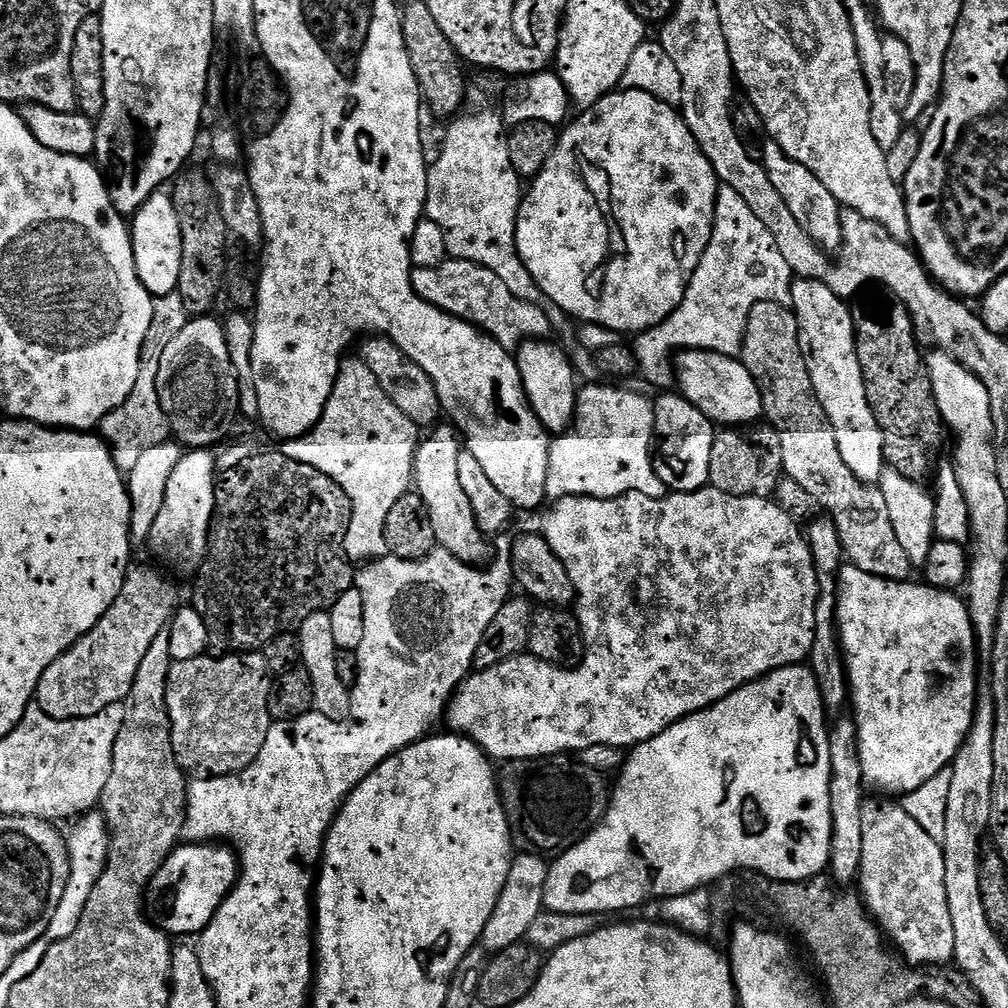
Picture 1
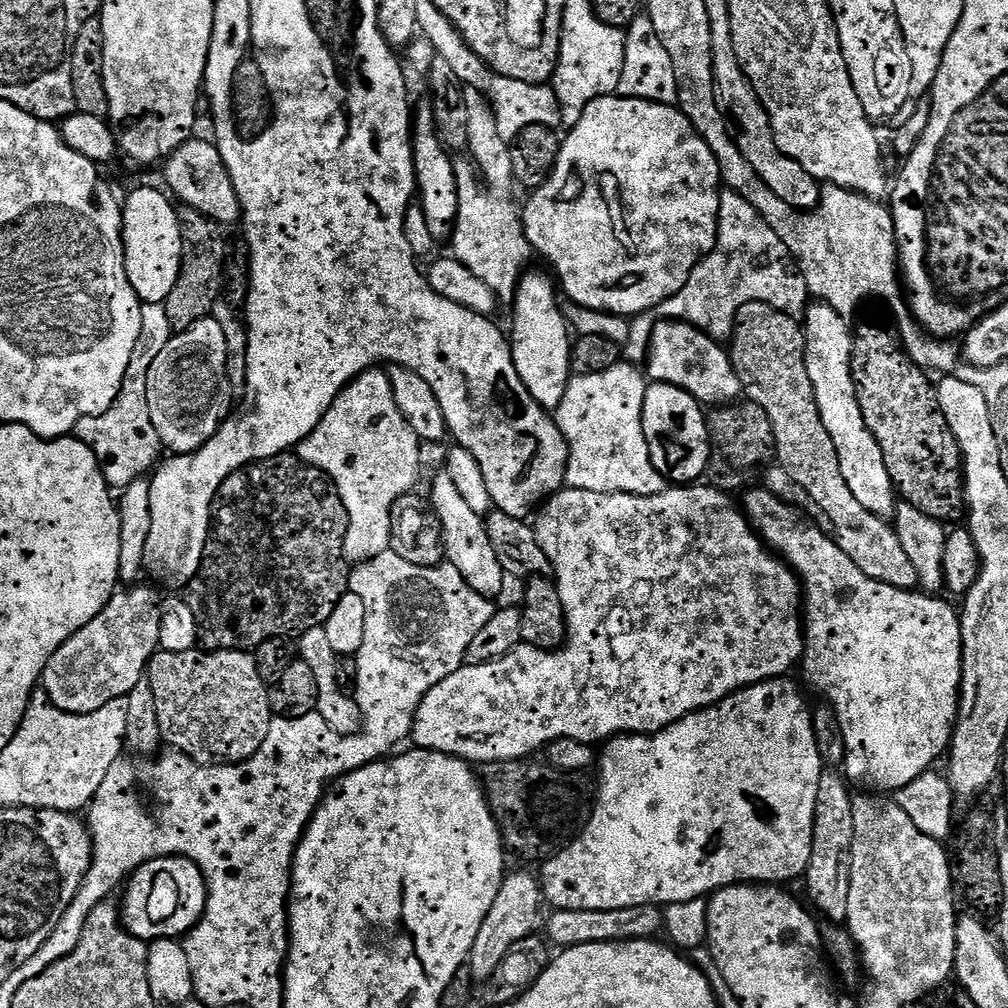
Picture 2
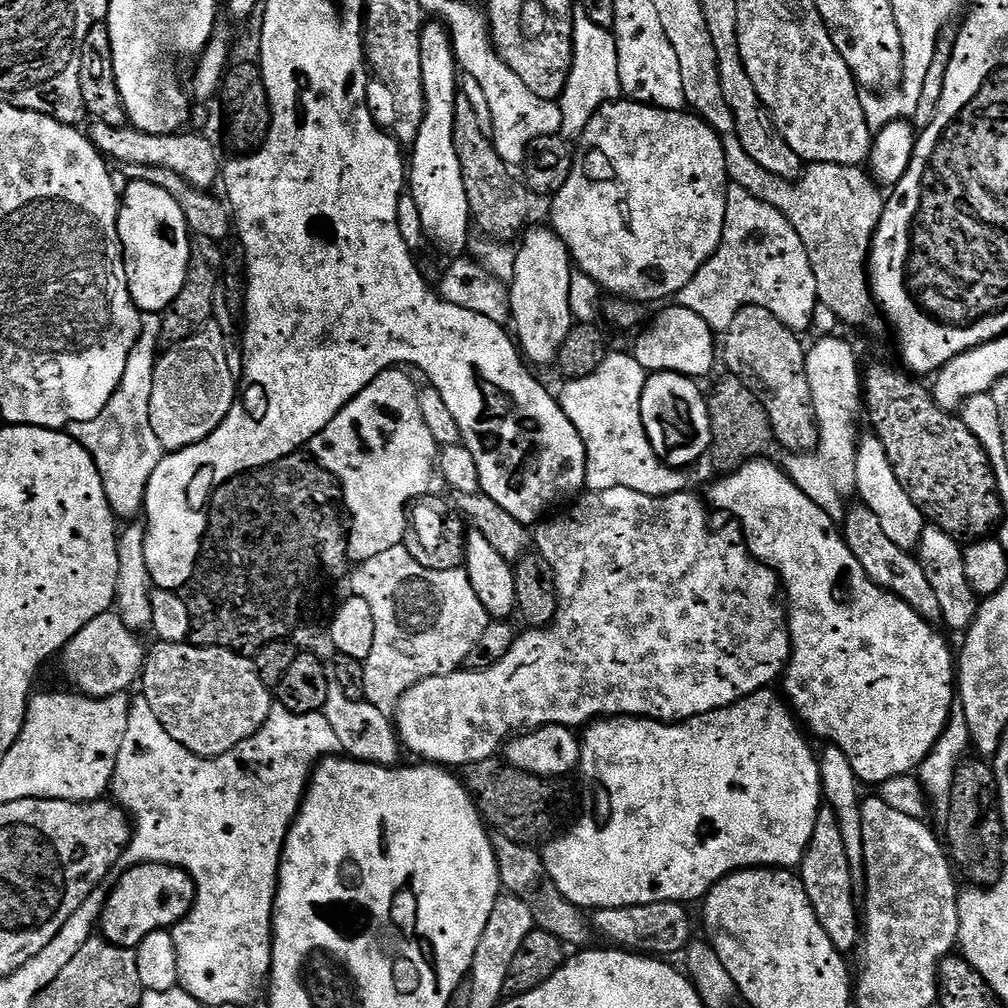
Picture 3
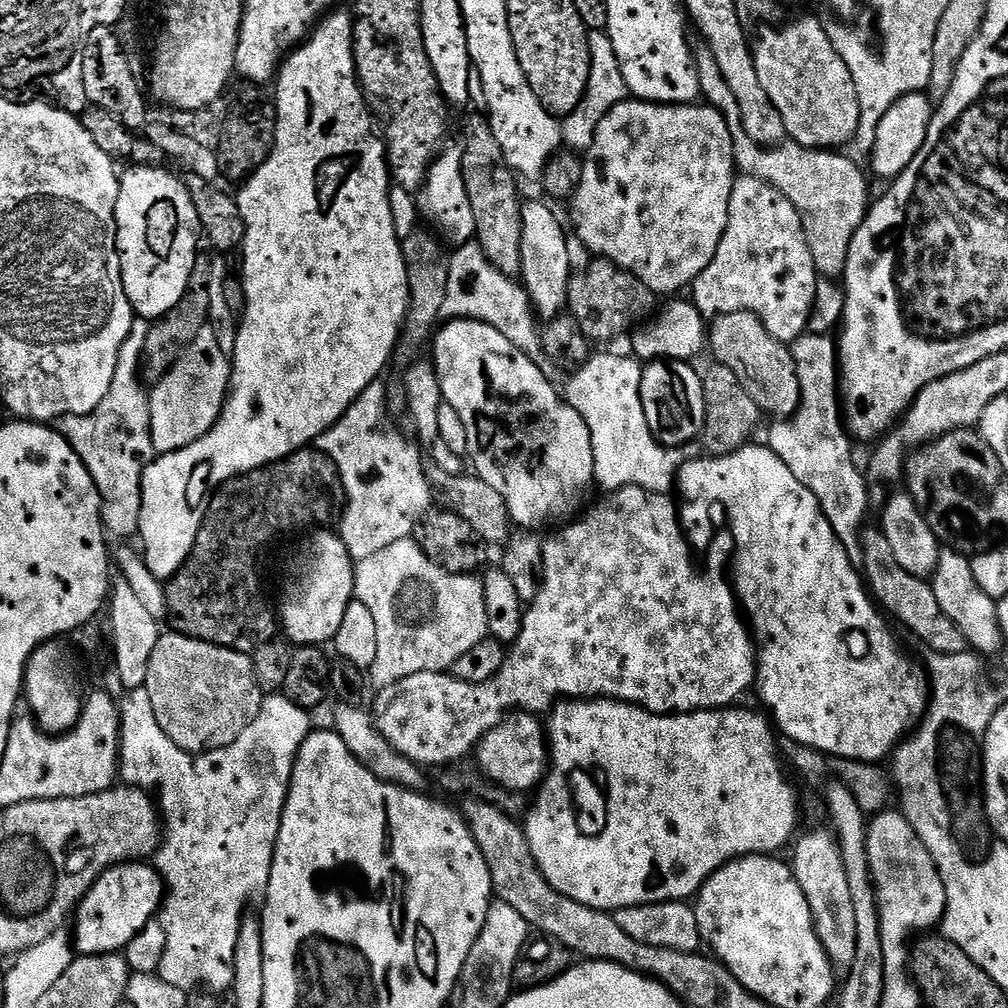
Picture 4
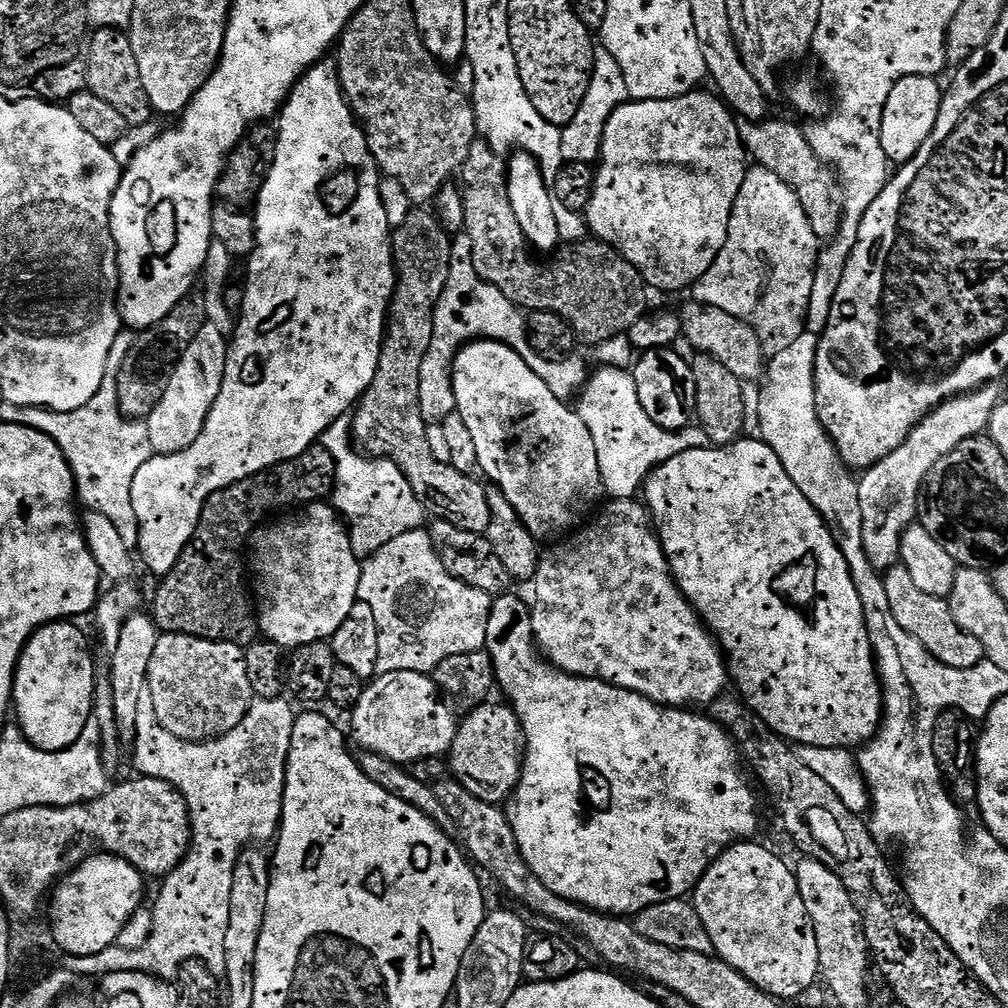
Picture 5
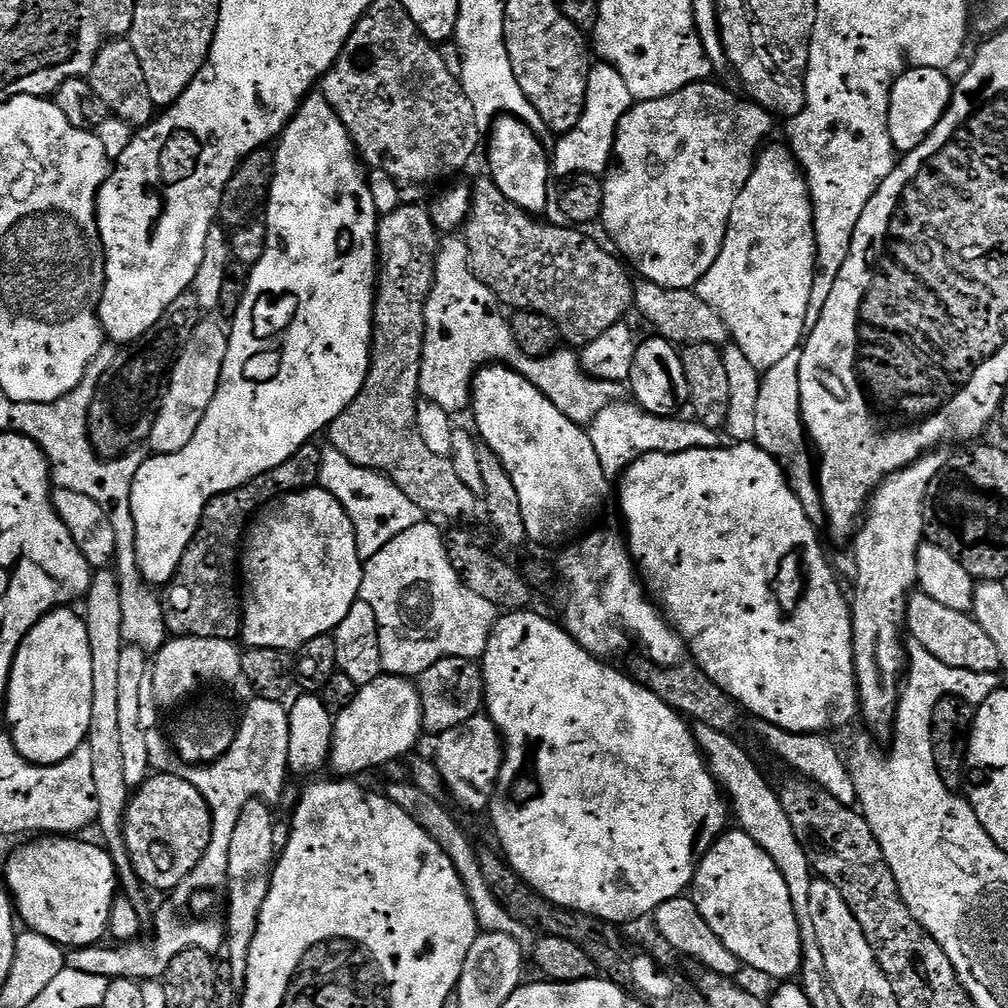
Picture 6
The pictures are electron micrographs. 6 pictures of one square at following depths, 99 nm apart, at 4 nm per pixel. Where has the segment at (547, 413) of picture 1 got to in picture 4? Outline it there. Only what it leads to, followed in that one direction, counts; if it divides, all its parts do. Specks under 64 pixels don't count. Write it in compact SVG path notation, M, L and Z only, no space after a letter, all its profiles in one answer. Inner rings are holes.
M528 204L522 207L522 246L520 247L519 279L528 292L535 315L541 321L553 320L565 311L568 303L568 284L574 271L566 251L569 233L560 225L556 212L548 204Z

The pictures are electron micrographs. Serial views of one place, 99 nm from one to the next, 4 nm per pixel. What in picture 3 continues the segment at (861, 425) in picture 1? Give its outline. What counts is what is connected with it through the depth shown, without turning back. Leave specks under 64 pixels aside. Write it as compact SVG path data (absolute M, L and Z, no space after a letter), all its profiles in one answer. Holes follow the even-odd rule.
M875 434L861 435L856 445L856 491L860 496L859 503L870 509L874 518L878 518L886 538L894 542L894 546L916 550L926 525L923 514L913 502L912 495L898 482L894 474L894 466L890 466L890 458L882 446L879 436Z

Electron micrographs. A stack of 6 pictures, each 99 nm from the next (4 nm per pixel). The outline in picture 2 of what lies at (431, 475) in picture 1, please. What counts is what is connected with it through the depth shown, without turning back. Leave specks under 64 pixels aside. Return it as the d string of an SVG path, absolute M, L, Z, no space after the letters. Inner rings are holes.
M441 474L433 482L430 503L444 531L444 551L447 563L453 564L458 574L462 574L464 581L478 594L496 598L496 595L504 588L506 573L502 562L498 562L494 542L490 542L485 517L474 514L474 510L470 510L470 505L462 498L458 486L454 486L454 478L447 474Z

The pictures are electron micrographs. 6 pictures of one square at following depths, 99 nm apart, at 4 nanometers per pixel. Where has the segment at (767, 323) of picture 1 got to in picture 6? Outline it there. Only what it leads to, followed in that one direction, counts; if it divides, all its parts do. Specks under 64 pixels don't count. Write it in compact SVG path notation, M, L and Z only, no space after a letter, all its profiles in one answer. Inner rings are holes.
M640 282L635 285L635 311L641 312L650 323L656 327L655 331L677 346L690 344L715 344L724 346L729 343L730 335L726 322L706 302L702 302L695 290L686 288L663 288L657 284ZM916 590L908 598L904 620L907 635L926 646L926 650L930 650L930 654L934 654L938 662L946 662L946 666L954 666L958 670L994 673L1001 671L998 646L994 644L990 634L982 630L973 615L950 610L950 606L942 606L942 602L934 602L934 598Z

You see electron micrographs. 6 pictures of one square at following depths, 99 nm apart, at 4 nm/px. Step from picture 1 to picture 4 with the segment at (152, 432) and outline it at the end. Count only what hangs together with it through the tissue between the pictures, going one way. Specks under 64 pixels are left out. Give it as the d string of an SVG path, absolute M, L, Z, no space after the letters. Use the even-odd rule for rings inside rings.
M136 318L132 321L132 329L122 342L122 350L118 350L118 366L114 374L114 382L110 382L110 390L102 402L90 414L85 416L62 416L55 421L54 427L70 442L74 454L82 458L86 470L90 470L90 478L94 478L94 486L100 492L102 501L100 517L104 520L104 531L109 537L132 536L140 531L140 515L142 514L142 478L148 465L157 457L152 441L150 426L150 392L140 375L140 359L146 346L146 334L150 327L149 321Z

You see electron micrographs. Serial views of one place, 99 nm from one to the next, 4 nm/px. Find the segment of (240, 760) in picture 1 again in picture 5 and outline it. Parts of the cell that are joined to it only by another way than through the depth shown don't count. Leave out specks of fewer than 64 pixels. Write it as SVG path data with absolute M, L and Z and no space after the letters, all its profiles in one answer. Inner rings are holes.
M173 632L161 635L150 658L147 692L162 730L193 742L216 740L234 730L246 718L254 699L244 653L238 644Z

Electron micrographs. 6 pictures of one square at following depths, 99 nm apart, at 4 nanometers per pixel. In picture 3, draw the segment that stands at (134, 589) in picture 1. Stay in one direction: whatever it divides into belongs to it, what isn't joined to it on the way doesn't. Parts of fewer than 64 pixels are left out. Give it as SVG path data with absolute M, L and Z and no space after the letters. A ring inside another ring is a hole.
M103 612L94 622L82 626L78 634L64 647L64 672L79 695L92 696L95 700L110 694L128 692L131 684L141 679L146 659L145 645L140 645L141 637L122 622L119 612Z

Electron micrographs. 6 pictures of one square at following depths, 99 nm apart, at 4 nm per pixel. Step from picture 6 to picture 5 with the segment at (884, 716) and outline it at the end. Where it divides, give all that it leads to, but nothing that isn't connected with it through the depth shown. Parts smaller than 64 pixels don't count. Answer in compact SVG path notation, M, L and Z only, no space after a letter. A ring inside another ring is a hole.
M996 382L985 384L975 392L953 396L951 400L939 404L929 416L922 418L922 422L918 422L914 426L914 430L908 435L906 442L902 442L902 446L898 446L898 450L894 450L894 454L886 454L886 458L882 458L882 462L878 462L872 468L863 469L858 480L858 498L862 502L862 542L866 542L866 558L870 558L870 562L878 570L887 570L899 561L900 543L904 537L904 531L912 527L917 519L920 506L920 487L924 484L924 478L928 472L934 470L934 466L938 462L942 462L942 458L946 458L946 454L950 454L950 450L954 450L954 446L958 446L966 438L981 435L991 425L992 411L1002 400L1000 386Z

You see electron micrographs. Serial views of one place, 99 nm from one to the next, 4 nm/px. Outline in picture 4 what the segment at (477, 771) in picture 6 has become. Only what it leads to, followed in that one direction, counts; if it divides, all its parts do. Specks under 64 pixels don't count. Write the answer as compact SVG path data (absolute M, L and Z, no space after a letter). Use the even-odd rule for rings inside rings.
M509 712L497 728L480 739L474 760L485 780L495 784L497 788L504 788L513 794L528 794L528 791L531 793L539 789L550 767L550 745L545 721L531 712Z

